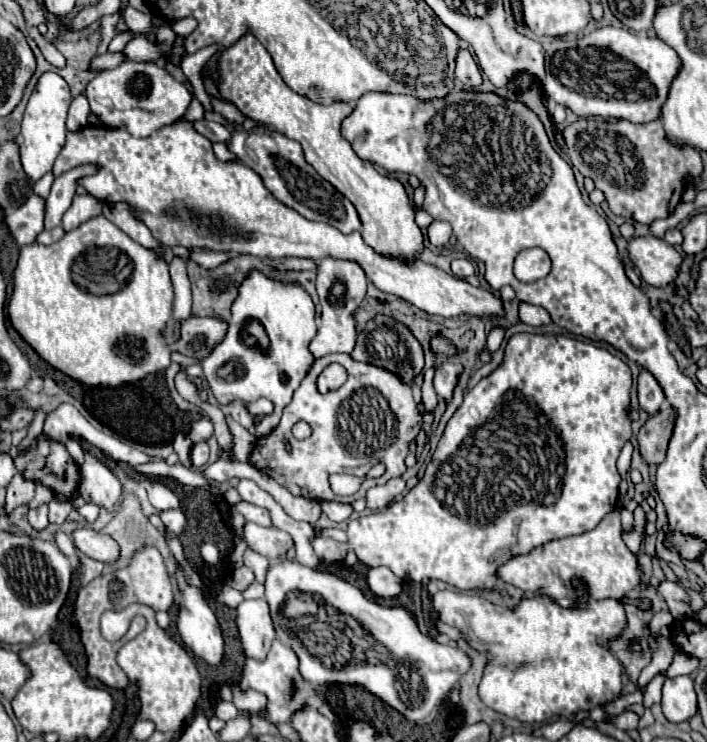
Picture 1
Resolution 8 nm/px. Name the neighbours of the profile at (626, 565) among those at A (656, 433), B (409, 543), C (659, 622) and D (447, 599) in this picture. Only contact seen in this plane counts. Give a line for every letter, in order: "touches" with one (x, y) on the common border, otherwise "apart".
A: apart
B: touches (551, 540)
C: apart
D: touches (576, 603)

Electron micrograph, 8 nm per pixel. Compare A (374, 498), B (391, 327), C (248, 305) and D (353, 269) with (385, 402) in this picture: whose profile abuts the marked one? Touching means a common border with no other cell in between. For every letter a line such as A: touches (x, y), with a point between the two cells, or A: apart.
A: touches (381, 484)
B: touches (382, 368)
C: touches (297, 386)
D: touches (333, 353)

